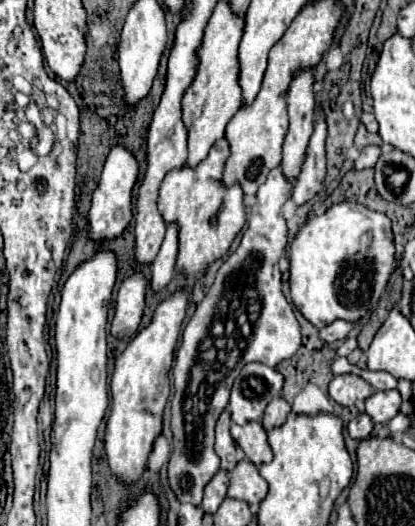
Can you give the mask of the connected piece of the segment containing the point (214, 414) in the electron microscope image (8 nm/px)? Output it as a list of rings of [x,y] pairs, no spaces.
[[[281,168],[271,170],[267,182],[257,190],[257,202],[251,208],[249,228],[245,230],[237,250],[217,270],[213,286],[205,294],[203,302],[197,306],[195,314],[191,316],[183,332],[183,342],[173,366],[173,378],[175,378],[175,396],[171,404],[173,454],[169,460],[169,484],[177,494],[179,502],[189,502],[199,506],[203,500],[205,484],[219,470],[219,458],[213,450],[215,422],[229,402],[233,380],[241,372],[241,368],[251,360],[261,360],[261,364],[273,368],[297,352],[301,326],[291,310],[291,304],[287,302],[282,292],[282,276],[279,272],[279,258],[283,256],[285,244],[288,243],[288,229],[285,220],[281,218],[281,208],[289,196],[291,196],[291,184],[285,180]]]

